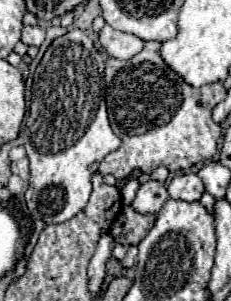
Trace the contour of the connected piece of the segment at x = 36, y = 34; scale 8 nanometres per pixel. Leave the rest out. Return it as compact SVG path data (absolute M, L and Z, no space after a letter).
M24 26L22 42L28 46L40 46L44 42L44 30L40 26Z

